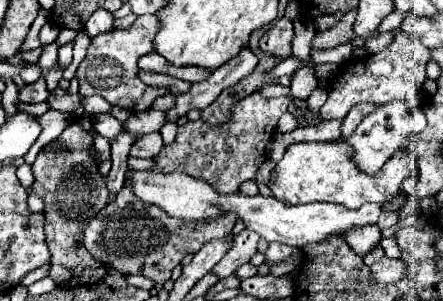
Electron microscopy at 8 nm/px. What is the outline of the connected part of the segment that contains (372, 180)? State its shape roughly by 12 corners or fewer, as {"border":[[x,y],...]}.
{"border":[[292,144],[274,170],[274,198],[358,210],[402,192],[418,166],[408,148],[378,174],[352,146]]}

